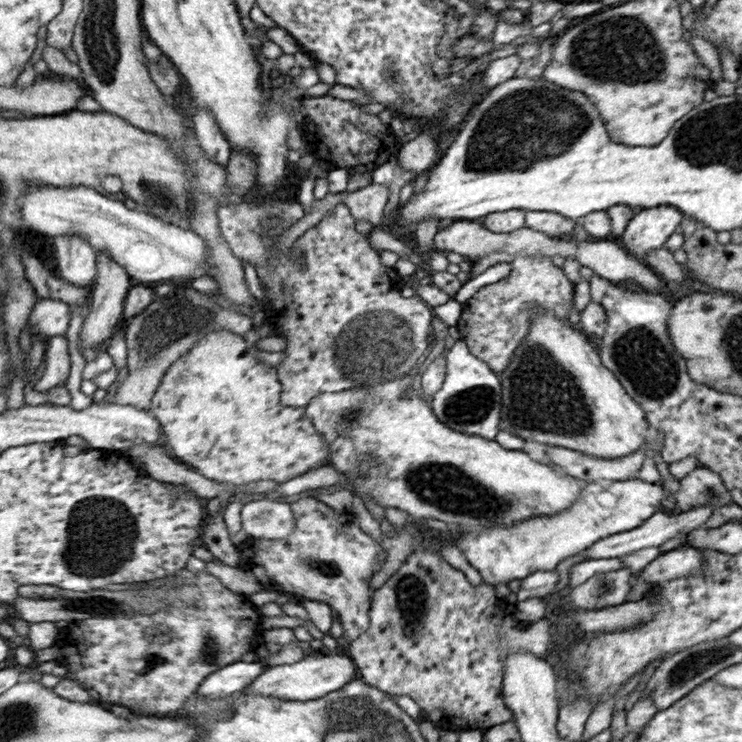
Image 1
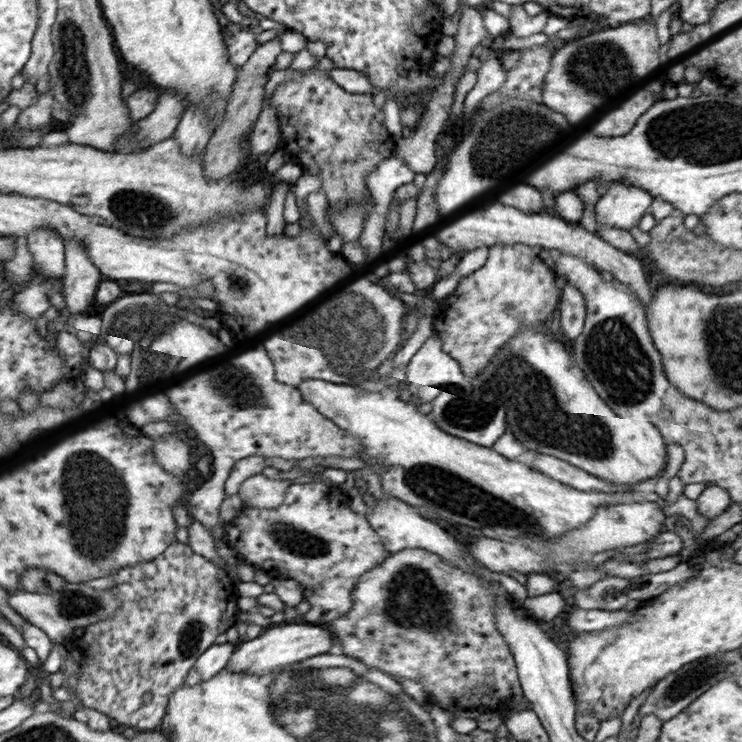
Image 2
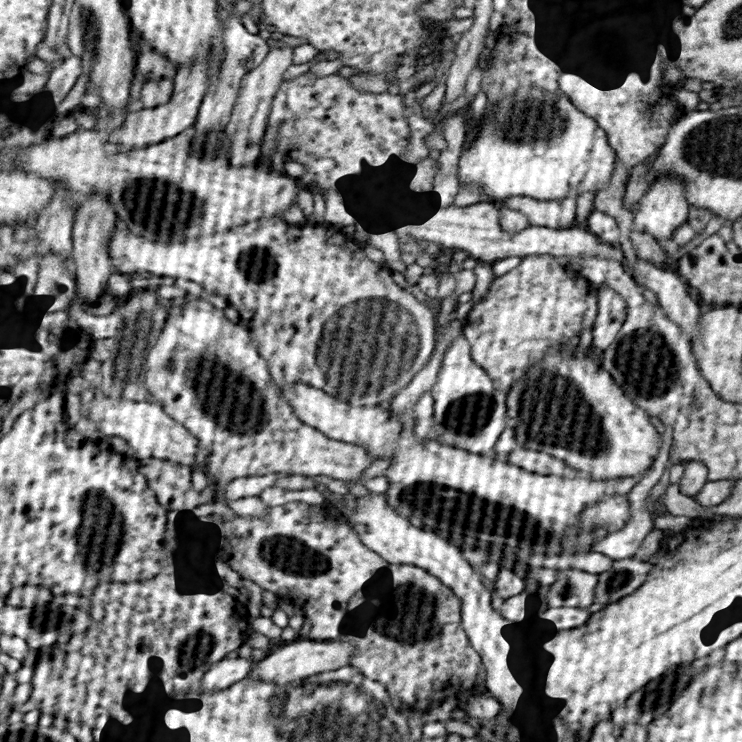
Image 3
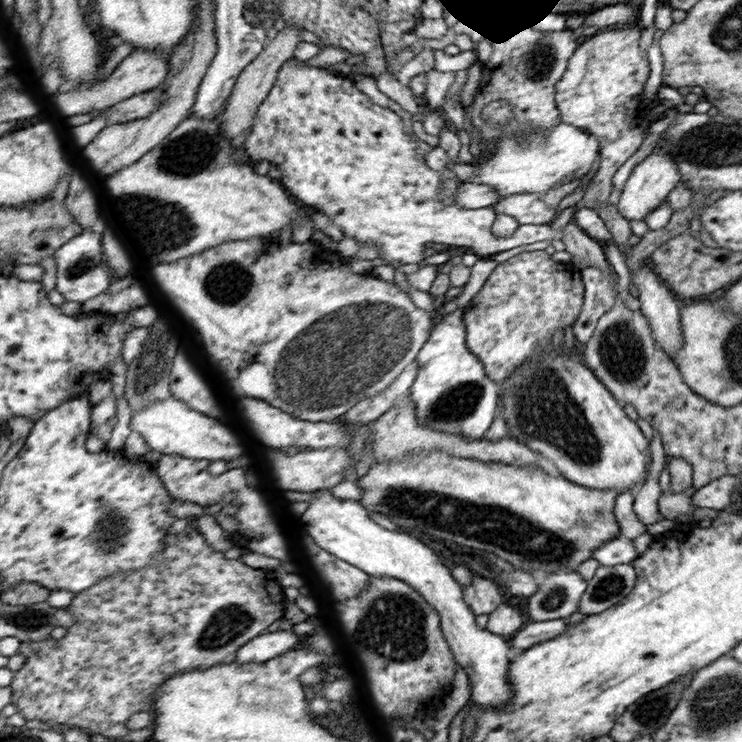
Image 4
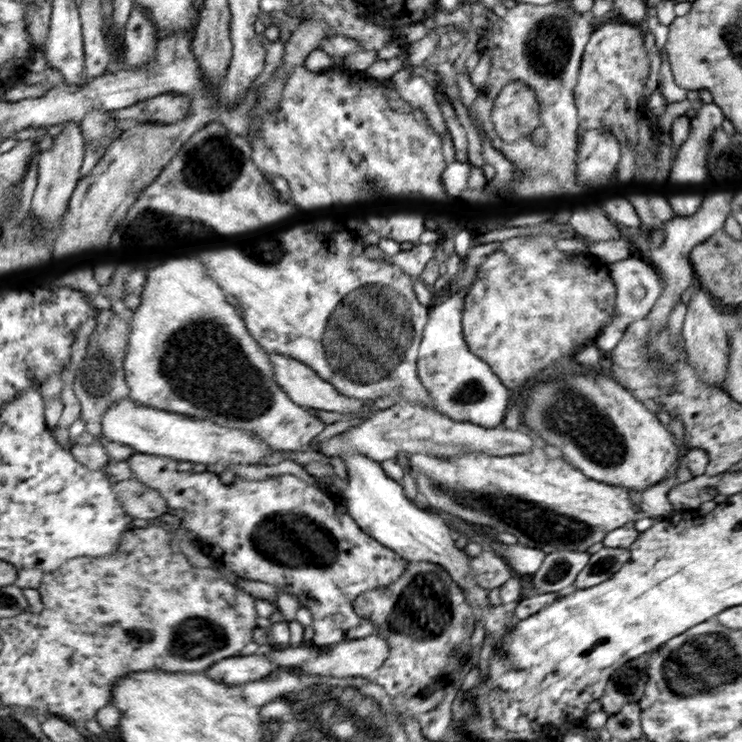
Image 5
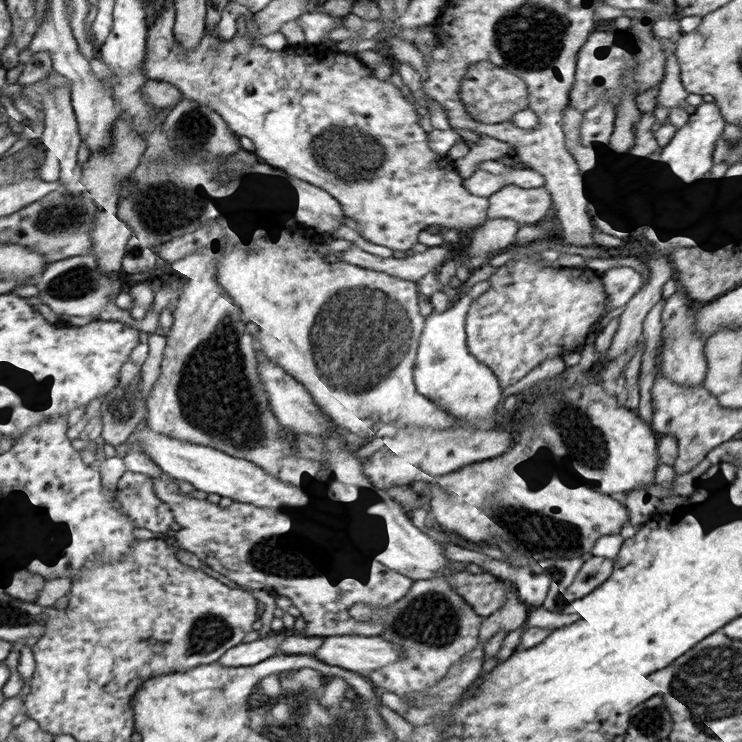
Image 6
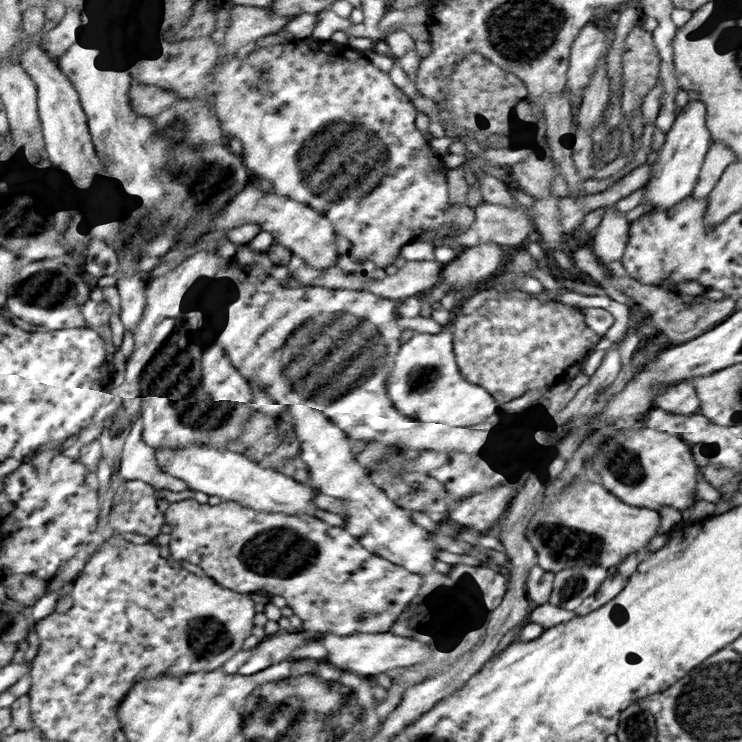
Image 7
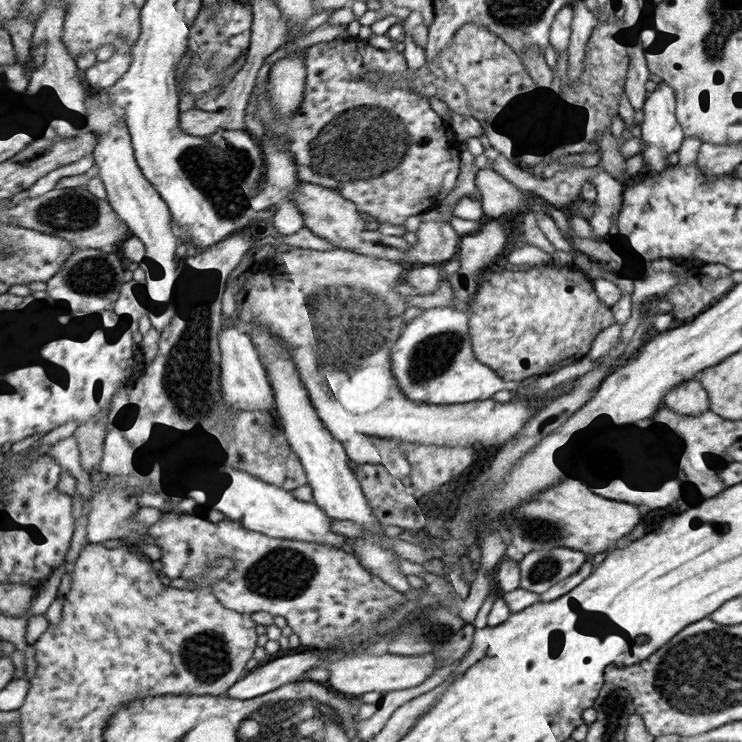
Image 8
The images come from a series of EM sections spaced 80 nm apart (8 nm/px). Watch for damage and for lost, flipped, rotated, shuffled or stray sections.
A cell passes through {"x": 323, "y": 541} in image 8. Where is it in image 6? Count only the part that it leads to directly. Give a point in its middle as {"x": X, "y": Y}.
{"x": 212, "y": 471}

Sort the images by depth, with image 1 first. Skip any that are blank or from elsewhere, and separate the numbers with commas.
1, 2, 3, 4, 5, 6, 7, 8

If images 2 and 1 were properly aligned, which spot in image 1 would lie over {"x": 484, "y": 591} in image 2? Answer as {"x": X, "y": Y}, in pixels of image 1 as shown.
{"x": 472, "y": 600}

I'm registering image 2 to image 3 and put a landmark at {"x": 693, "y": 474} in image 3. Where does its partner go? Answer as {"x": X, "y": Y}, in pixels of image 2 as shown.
{"x": 712, "y": 494}

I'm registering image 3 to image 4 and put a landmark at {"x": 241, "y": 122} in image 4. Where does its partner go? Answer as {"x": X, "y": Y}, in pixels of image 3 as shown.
{"x": 248, "y": 125}

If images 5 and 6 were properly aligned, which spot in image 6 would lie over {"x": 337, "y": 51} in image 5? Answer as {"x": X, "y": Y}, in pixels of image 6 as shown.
{"x": 299, "y": 32}

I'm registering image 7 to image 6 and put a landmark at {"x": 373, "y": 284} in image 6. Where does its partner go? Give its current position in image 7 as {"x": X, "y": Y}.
{"x": 348, "y": 305}

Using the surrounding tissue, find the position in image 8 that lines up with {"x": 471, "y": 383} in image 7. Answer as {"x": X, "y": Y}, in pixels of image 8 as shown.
{"x": 480, "y": 360}

